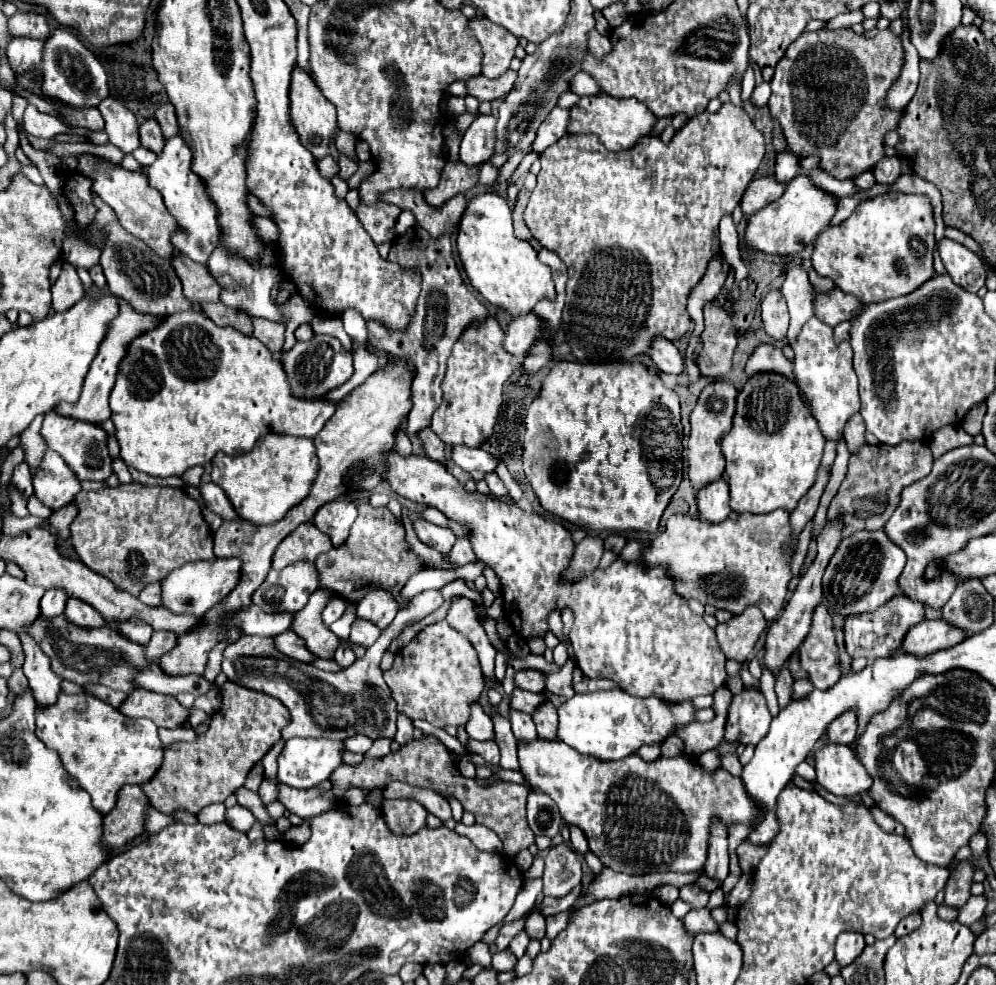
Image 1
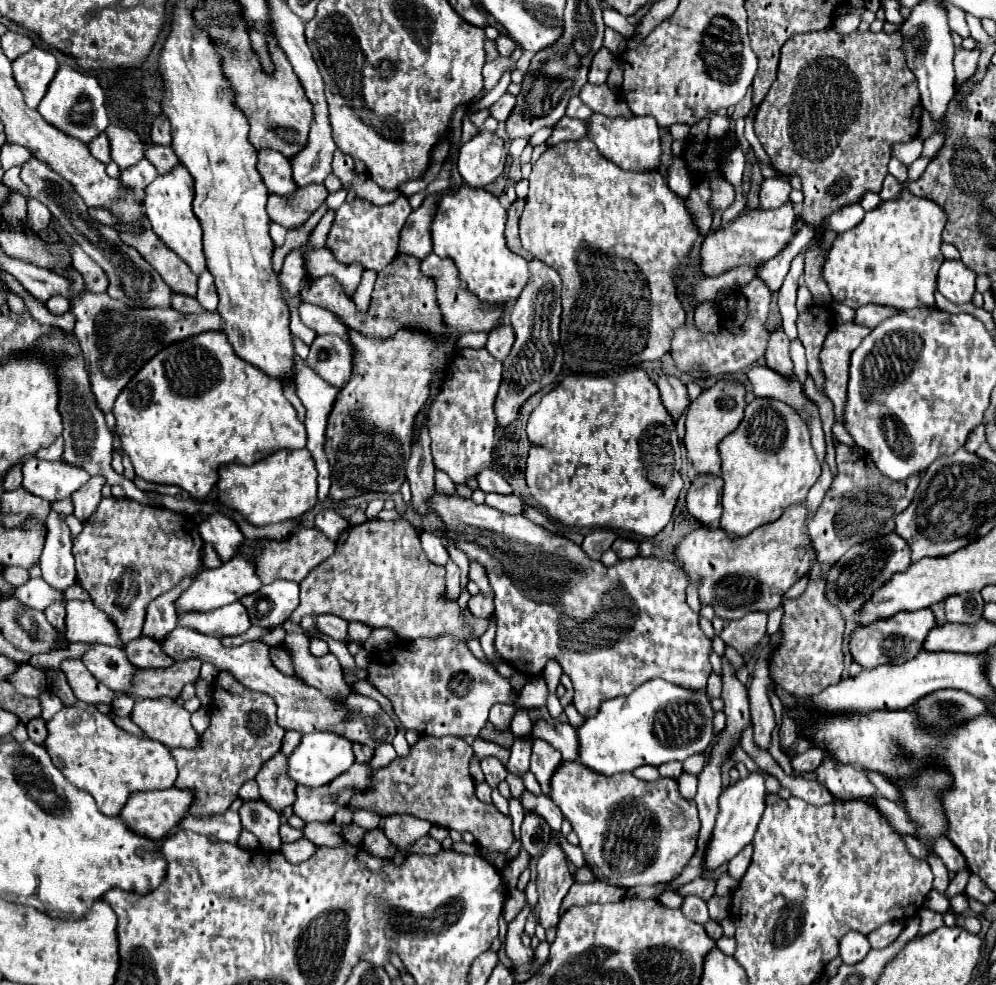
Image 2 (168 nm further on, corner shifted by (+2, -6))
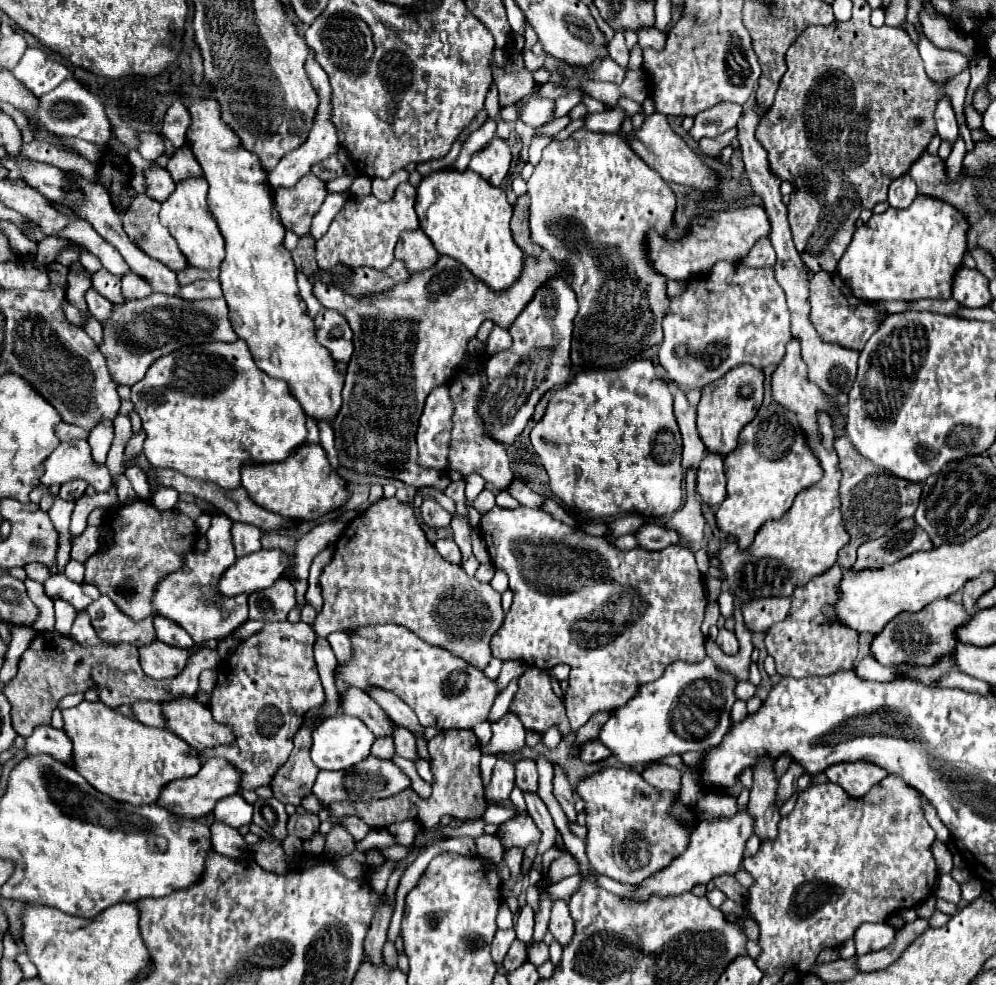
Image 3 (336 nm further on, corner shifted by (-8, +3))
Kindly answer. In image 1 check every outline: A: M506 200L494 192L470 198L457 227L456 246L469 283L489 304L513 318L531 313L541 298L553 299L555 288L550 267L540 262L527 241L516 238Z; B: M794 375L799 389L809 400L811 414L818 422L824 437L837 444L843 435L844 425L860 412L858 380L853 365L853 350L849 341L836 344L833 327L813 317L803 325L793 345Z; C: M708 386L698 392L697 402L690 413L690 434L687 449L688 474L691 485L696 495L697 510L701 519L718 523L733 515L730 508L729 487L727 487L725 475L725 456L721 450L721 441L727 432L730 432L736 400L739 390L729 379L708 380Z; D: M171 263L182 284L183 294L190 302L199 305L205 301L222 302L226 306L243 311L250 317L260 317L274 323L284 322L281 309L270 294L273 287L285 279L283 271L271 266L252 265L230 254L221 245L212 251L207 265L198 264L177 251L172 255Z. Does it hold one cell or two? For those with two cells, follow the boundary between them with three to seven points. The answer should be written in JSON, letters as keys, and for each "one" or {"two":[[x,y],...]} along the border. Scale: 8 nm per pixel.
{"A":"one","B":"one","C":{"two":[[722,478],[719,477],[710,481],[695,491]]},"D":{"two":[[207,265],[207,271],[219,286],[219,301]]}}

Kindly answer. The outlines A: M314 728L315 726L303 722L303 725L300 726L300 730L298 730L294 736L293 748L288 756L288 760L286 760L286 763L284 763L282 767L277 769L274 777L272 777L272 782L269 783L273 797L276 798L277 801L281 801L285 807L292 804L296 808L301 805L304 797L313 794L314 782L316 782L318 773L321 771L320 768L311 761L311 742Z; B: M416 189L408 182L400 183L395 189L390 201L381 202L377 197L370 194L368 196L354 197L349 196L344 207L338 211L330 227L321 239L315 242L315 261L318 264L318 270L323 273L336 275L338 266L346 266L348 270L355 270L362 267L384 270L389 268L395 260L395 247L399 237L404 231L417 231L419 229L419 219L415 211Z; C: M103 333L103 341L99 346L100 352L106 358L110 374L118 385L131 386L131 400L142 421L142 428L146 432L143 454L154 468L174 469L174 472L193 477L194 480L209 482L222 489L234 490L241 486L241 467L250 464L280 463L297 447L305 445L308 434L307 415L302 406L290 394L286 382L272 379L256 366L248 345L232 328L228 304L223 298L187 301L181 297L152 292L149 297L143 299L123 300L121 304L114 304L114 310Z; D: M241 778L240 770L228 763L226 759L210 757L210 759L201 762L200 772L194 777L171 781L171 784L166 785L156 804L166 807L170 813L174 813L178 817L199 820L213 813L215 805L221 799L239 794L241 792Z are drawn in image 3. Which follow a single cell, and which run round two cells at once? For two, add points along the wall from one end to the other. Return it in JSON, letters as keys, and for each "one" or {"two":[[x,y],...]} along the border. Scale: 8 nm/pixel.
{"A":"one","B":"one","C":{"two":[[239,338],[231,342],[207,341],[175,349],[155,360],[143,377],[131,386]]},"D":"one"}

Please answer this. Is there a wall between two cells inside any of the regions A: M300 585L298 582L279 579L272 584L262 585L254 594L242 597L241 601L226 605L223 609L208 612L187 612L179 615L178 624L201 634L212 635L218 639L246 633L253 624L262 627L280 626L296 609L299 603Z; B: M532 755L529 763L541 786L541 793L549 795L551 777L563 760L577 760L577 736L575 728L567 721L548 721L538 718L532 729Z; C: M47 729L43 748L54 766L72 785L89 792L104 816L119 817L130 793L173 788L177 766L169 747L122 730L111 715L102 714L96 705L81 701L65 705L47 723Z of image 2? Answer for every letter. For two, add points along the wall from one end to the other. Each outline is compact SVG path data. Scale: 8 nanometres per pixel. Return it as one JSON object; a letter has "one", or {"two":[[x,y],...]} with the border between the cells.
{"A":{"two":[[241,601],[248,610],[248,617],[252,624]]},"B":{"two":[[533,739],[544,739],[559,751],[563,759]]},"C":"one"}

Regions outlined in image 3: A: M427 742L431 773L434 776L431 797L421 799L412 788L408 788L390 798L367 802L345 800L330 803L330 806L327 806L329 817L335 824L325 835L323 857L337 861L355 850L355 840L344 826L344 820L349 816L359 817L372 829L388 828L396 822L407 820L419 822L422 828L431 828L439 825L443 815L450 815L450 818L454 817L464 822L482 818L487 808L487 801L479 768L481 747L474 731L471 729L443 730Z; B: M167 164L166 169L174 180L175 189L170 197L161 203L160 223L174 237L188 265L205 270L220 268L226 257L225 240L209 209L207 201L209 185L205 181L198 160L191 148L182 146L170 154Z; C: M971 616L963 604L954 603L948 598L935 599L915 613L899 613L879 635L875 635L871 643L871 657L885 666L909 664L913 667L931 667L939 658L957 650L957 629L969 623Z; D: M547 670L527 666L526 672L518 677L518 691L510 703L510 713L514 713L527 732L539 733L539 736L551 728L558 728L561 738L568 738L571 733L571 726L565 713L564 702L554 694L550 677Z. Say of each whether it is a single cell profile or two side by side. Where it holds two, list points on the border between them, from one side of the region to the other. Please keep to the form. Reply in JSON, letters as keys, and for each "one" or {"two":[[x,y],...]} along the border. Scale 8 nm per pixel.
{"A":"one","B":{"two":[[203,178],[189,176],[175,184]]},"C":"one","D":"one"}

